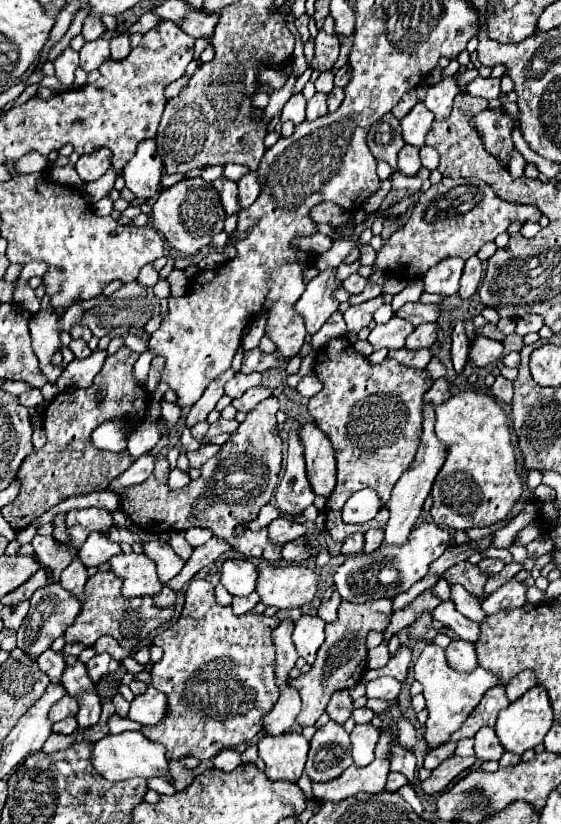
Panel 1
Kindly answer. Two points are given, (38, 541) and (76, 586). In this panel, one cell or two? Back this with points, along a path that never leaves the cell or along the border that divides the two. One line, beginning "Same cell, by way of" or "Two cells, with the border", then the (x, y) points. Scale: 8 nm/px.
Two cells, with the border (59, 582), (63, 568), (66, 568), (67, 564), (70, 564), (70, 561), (72, 561), (72, 559), (75, 556)

